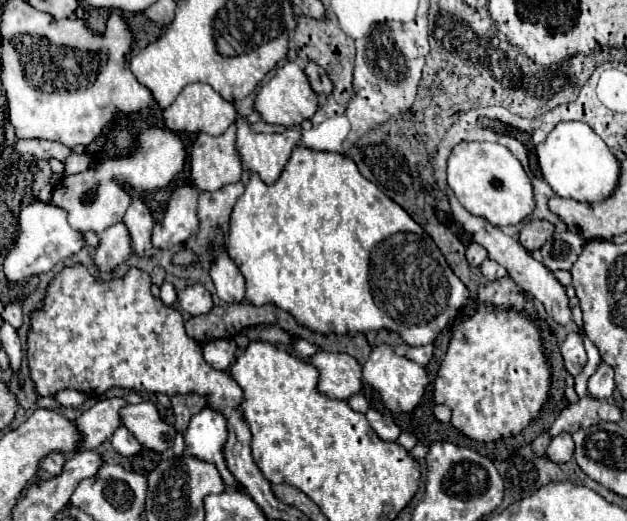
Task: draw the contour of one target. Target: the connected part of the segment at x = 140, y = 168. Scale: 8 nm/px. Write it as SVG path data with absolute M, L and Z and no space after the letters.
M150 128L140 134L138 148L134 152L110 158L98 168L90 168L86 172L62 178L52 192L52 204L68 212L68 222L74 230L90 230L98 234L118 224L136 196L164 188L182 170L184 158L186 150L178 134L170 134L170 130L164 128Z

